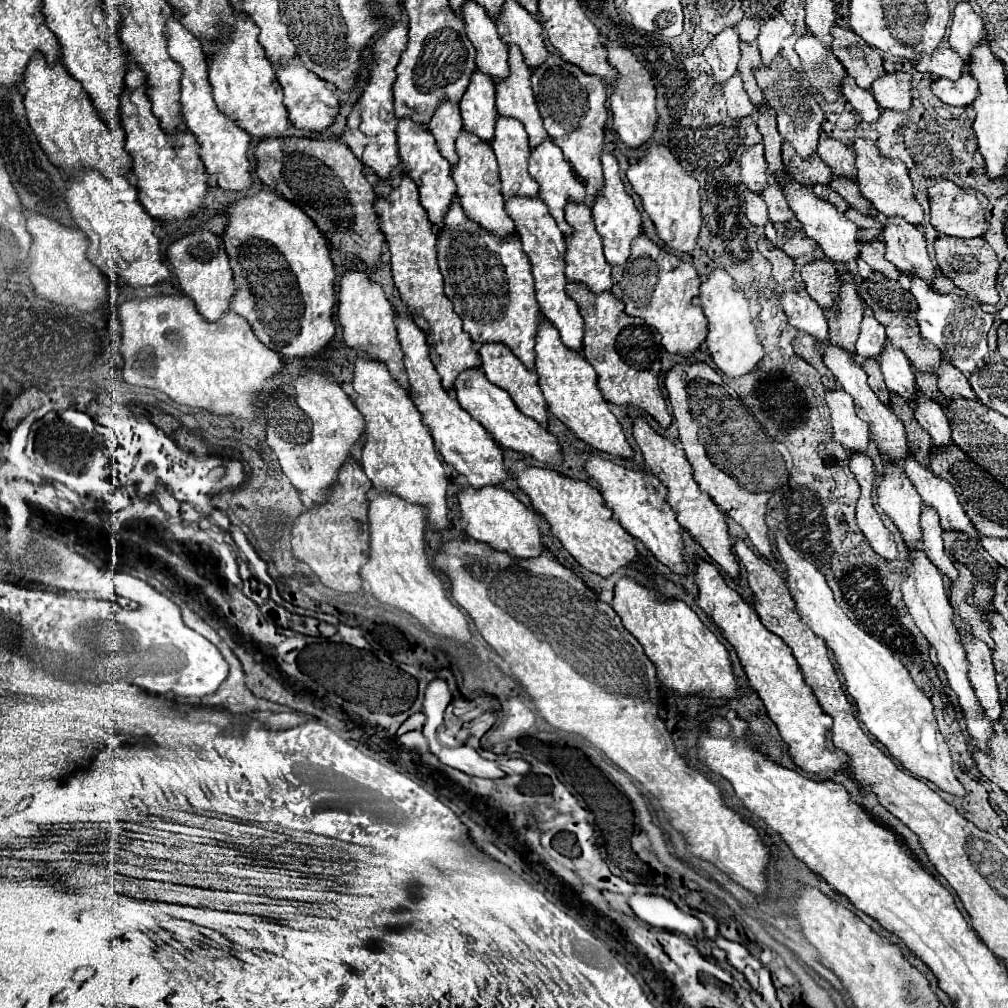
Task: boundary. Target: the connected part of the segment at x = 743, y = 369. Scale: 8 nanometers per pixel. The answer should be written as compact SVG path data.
M714 268L708 276L702 278L698 298L694 298L698 306L702 306L704 316L708 318L708 336L706 346L714 364L728 376L736 378L756 368L762 358L762 346L756 338L756 330L752 326L752 318L748 312L748 300L736 286L734 278L724 268Z

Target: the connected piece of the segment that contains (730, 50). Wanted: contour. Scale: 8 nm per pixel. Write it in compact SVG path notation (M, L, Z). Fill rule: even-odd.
M726 28L704 48L704 58L712 66L714 80L718 84L726 84L730 76L736 74L736 66L740 62L740 38L736 28Z

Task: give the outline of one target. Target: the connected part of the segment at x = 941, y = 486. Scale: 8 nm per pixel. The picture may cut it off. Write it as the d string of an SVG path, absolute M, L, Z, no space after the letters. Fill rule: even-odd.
M914 458L906 460L906 476L910 478L910 482L914 484L914 488L918 490L922 502L930 508L934 508L940 516L940 524L946 532L962 532L968 534L970 538L980 538L982 534L974 528L974 524L970 522L970 518L966 516L962 504L956 498L954 488L932 474L930 468L920 466Z

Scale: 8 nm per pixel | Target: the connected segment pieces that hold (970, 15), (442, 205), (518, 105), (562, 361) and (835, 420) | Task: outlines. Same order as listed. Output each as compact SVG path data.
M960 2L954 10L954 20L950 28L950 48L964 60L964 72L972 62L972 50L986 40L986 22L978 16L968 2Z
M400 118L398 126L396 126L396 136L398 136L398 152L400 152L402 168L416 182L418 192L420 192L420 204L426 208L430 222L434 222L436 226L442 226L442 216L446 214L446 208L448 208L452 196L456 194L456 184L450 178L450 172L452 172L450 162L438 152L436 144L434 144L434 136L420 122L416 124L410 118Z
M508 44L508 66L510 74L496 82L496 108L502 116L516 118L524 124L530 146L534 148L534 144L540 144L548 134L530 88L530 68L526 66L520 48L514 44Z
M542 318L538 324L534 350L536 350L536 372L540 376L540 388L544 392L550 412L558 420L562 420L576 434L576 438L584 440L592 448L602 450L610 456L632 458L632 448L626 442L622 426L616 420L616 416L610 412L606 400L602 398L596 386L594 368L586 362L586 358L580 352L574 352L574 350L570 352L570 348L562 344L558 330L546 318Z
M828 390L826 404L830 406L834 440L842 444L848 452L866 452L868 448L868 424L856 416L854 402L846 392Z

